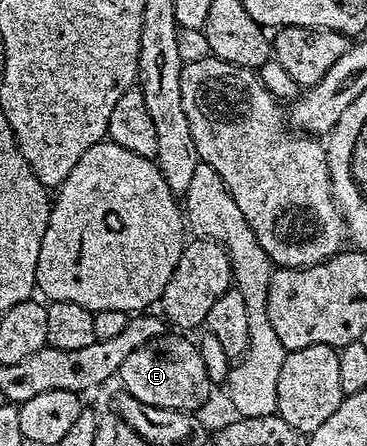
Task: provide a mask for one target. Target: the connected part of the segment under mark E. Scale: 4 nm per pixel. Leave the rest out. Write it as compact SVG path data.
M170 336L133 352L125 360L117 376L125 384L123 388L126 393L142 403L153 404L154 407L197 412L206 404L213 391L198 347L193 342Z

